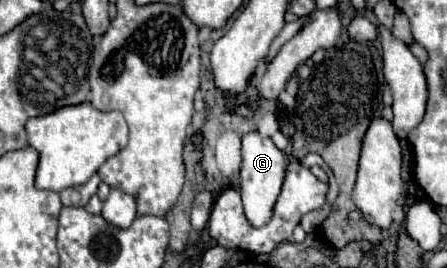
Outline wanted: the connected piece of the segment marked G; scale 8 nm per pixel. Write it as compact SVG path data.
M250 131L242 137L242 167L240 167L240 193L244 213L254 227L262 227L270 221L274 203L280 195L280 187L286 173L286 157L272 143L270 137L262 137L258 131Z

